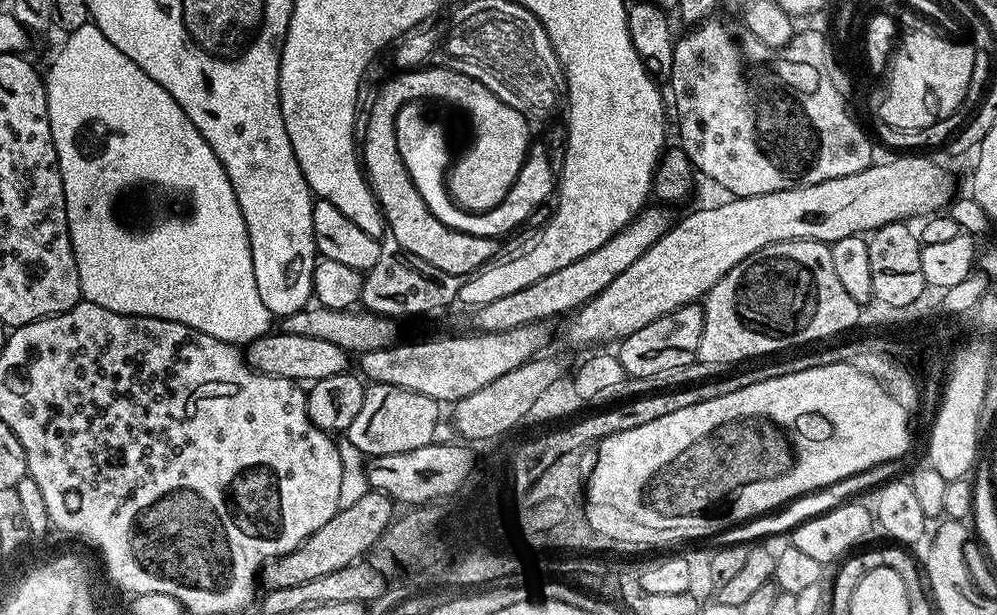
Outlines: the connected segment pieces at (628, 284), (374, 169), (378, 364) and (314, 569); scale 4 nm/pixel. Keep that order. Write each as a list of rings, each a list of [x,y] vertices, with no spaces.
[[[900,154],[897,160],[888,160],[885,164],[873,162],[866,170],[858,174],[846,174],[842,178],[830,178],[826,182],[818,182],[801,188],[790,190],[774,190],[770,194],[754,194],[753,196],[737,196],[728,198],[725,204],[716,204],[713,208],[700,208],[680,221],[673,223],[638,258],[627,270],[622,270],[602,294],[593,300],[587,300],[577,308],[567,321],[568,340],[572,344],[596,344],[592,346],[608,346],[611,340],[621,342],[655,319],[670,314],[680,307],[703,301],[708,292],[727,274],[738,266],[750,254],[758,254],[771,244],[787,240],[821,240],[831,246],[838,238],[871,234],[877,228],[897,222],[911,221],[911,216],[927,217],[947,209],[954,199],[952,193],[952,176],[940,164],[927,160],[924,154]]]
[[[384,87],[379,89],[378,98],[380,101],[376,104],[376,132],[368,132],[365,136],[363,133],[362,136],[362,167],[372,195],[375,196],[380,211],[384,213],[387,231],[394,238],[398,238],[398,246],[402,246],[402,250],[418,254],[418,258],[430,262],[430,266],[438,266],[438,270],[446,270],[446,274],[461,278],[473,275],[495,257],[492,255],[499,250],[501,241],[490,236],[460,232],[444,225],[434,216],[423,201],[422,194],[415,188],[406,162],[399,153],[395,132],[396,116],[404,104],[393,100]]]
[[[541,322],[518,326],[514,330],[500,330],[498,332],[472,330],[469,331],[469,336],[436,336],[433,340],[412,340],[409,344],[397,342],[389,344],[387,348],[359,353],[360,369],[358,372],[365,381],[373,384],[385,384],[386,386],[398,386],[402,390],[414,390],[414,394],[426,394],[441,405],[452,406],[457,400],[482,390],[482,386],[490,386],[490,382],[494,382],[494,378],[502,378],[502,374],[510,374],[510,370],[522,366],[527,360],[535,360],[547,349],[544,347],[548,344],[548,327],[547,323]]]
[[[369,490],[349,508],[337,510],[334,518],[320,526],[310,538],[288,555],[269,560],[261,569],[260,582],[266,589],[281,589],[301,585],[313,578],[325,577],[335,570],[355,563],[376,545],[376,541],[390,525],[394,511],[393,501],[379,490]]]

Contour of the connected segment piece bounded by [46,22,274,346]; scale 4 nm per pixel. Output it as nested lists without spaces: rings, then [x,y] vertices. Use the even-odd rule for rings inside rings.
[[[87,22],[80,29],[67,33],[64,45],[60,48],[60,53],[52,60],[52,65],[46,72],[46,87],[48,89],[48,125],[54,138],[56,147],[56,162],[60,165],[62,174],[62,186],[64,187],[64,197],[66,198],[66,210],[68,211],[68,232],[72,234],[72,249],[76,255],[76,265],[80,271],[80,291],[83,299],[90,304],[106,306],[106,310],[114,310],[122,314],[131,316],[153,316],[163,320],[173,320],[182,322],[202,334],[210,334],[219,340],[225,340],[228,344],[246,346],[254,338],[263,336],[273,331],[274,324],[269,313],[264,311],[262,297],[258,294],[258,282],[254,282],[254,262],[252,261],[252,251],[250,250],[250,238],[242,218],[242,210],[238,206],[238,198],[234,198],[234,186],[230,186],[230,178],[218,162],[218,154],[210,150],[210,146],[204,143],[202,134],[197,128],[192,127],[184,113],[179,111],[174,102],[158,86],[158,82],[149,80],[144,73],[137,69],[102,30],[98,30],[95,24]],[[132,180],[164,180],[164,185],[176,194],[186,194],[186,203],[192,209],[190,219],[172,220],[172,224],[163,224],[161,228],[156,228],[152,233],[145,236],[132,236],[128,232],[120,232],[116,224],[112,224],[112,216],[108,216],[108,208],[112,205],[112,196],[124,184],[132,184]]]

